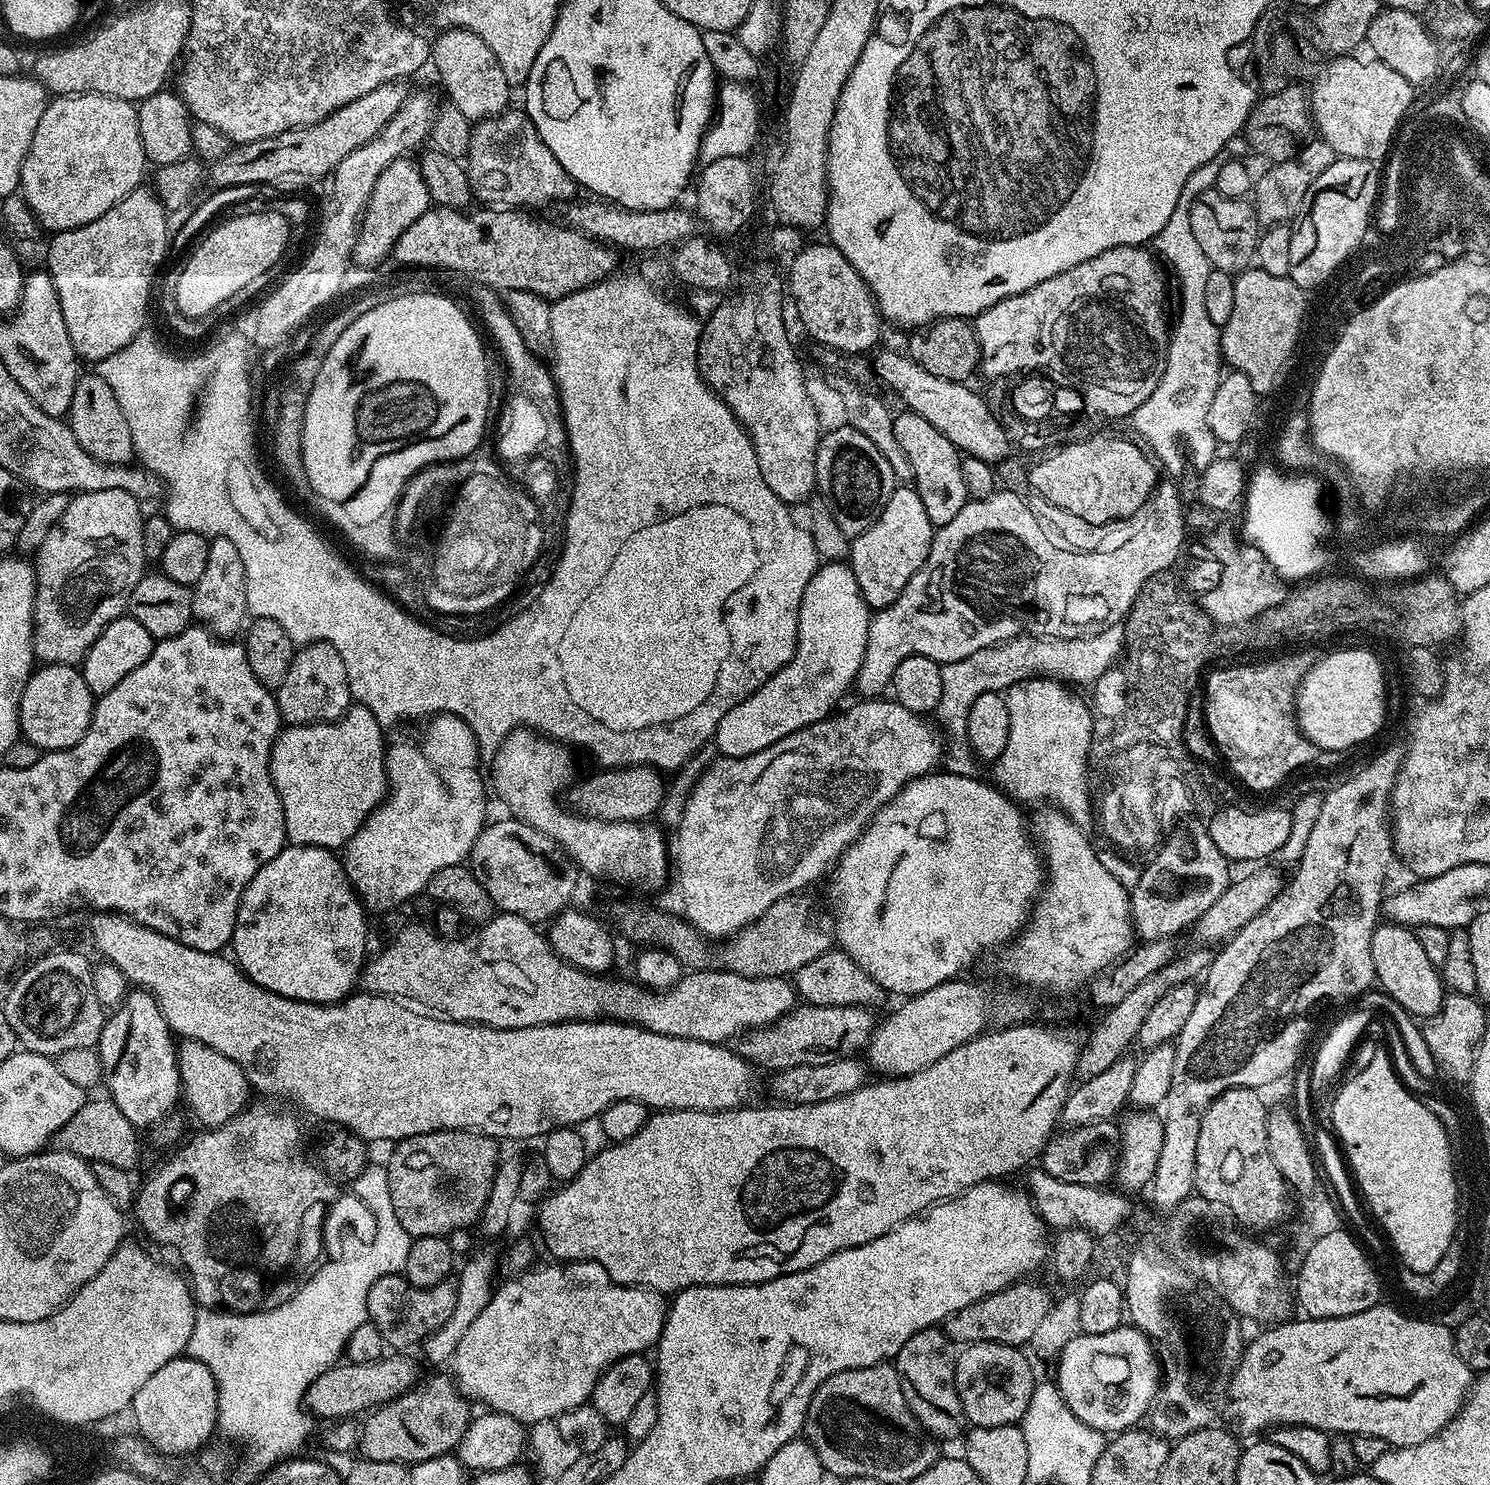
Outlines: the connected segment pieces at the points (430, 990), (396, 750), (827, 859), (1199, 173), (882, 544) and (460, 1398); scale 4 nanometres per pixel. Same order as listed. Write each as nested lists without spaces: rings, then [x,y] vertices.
[[[500,912],[499,914],[493,915],[492,919],[479,929],[479,932],[480,945],[477,948],[467,948],[462,941],[456,940],[457,938],[445,938],[433,931],[431,927],[425,926],[423,928],[420,924],[412,924],[409,928],[402,929],[373,960],[371,957],[365,963],[364,970],[360,973],[359,983],[365,992],[371,992],[377,996],[390,996],[401,1002],[411,1002],[421,1009],[431,1010],[433,1013],[439,1014],[441,1017],[449,1020],[460,1020],[463,1024],[485,1024],[488,1028],[533,1028],[534,1026],[542,1026],[543,1024],[567,1024],[577,1020],[589,1021],[607,1018],[621,1024],[638,1024],[641,1028],[645,1028],[651,1032],[657,1032],[658,1034],[701,1040],[702,1042],[710,1042],[711,1044],[732,1042],[741,1034],[751,1032],[752,1029],[767,1028],[769,1025],[787,1015],[798,1004],[798,993],[795,987],[787,979],[779,976],[771,976],[770,978],[746,978],[742,974],[734,974],[733,972],[723,970],[692,970],[681,976],[680,981],[672,988],[657,992],[650,988],[641,987],[636,982],[627,984],[624,980],[603,980],[605,978],[603,975],[583,972],[581,968],[576,968],[572,964],[565,962],[552,948],[552,945],[548,943],[547,935],[537,925],[531,924],[528,920],[518,918],[509,912]]]
[[[447,714],[433,715],[424,726],[420,740],[400,740],[397,744],[387,745],[384,761],[388,795],[379,808],[364,819],[363,826],[346,841],[342,849],[346,878],[369,913],[388,912],[395,904],[414,899],[419,892],[427,889],[430,878],[438,870],[464,864],[471,857],[474,842],[489,819],[490,792],[486,787],[485,773],[484,776],[480,773],[482,753],[474,738],[474,730],[470,730],[462,718]]]
[[[864,698],[857,708],[849,712],[843,710],[826,717],[825,720],[814,722],[778,742],[774,746],[766,746],[766,750],[758,750],[745,756],[726,756],[716,758],[716,761],[701,774],[684,804],[684,813],[680,816],[680,829],[674,840],[674,868],[680,871],[680,892],[684,895],[683,915],[689,924],[696,927],[705,938],[720,936],[727,938],[736,932],[741,932],[747,924],[753,924],[774,902],[799,893],[807,884],[812,884],[820,875],[827,873],[839,861],[840,855],[860,837],[867,828],[876,811],[889,804],[901,790],[919,776],[929,775],[942,760],[942,736],[937,725],[931,719],[921,718],[917,713],[906,710],[895,698]]]
[[[1219,159],[1211,160],[1198,166],[1198,170],[1186,178],[1186,186],[1182,186],[1174,214],[1170,214],[1166,226],[1158,230],[1154,241],[1155,255],[1163,258],[1166,264],[1168,259],[1167,267],[1174,281],[1174,292],[1175,295],[1176,292],[1180,295],[1180,313],[1177,316],[1175,313],[1170,328],[1166,370],[1158,386],[1154,386],[1154,394],[1150,394],[1150,398],[1146,398],[1146,402],[1142,402],[1142,406],[1138,406],[1138,410],[1132,413],[1130,423],[1136,427],[1137,434],[1152,447],[1151,455],[1160,464],[1164,463],[1165,470],[1169,472],[1165,473],[1172,478],[1177,478],[1184,472],[1183,444],[1188,447],[1188,456],[1196,470],[1210,466],[1210,462],[1218,456],[1218,441],[1207,421],[1210,404],[1222,379],[1220,328],[1210,322],[1210,313],[1206,311],[1206,278],[1210,278],[1214,269],[1206,254],[1202,254],[1202,246],[1198,246],[1194,238],[1194,230],[1190,226],[1190,206],[1197,196],[1215,185],[1220,166]]]
[[[897,486],[886,502],[886,510],[850,544],[850,567],[869,609],[888,608],[902,594],[906,582],[926,562],[933,535],[934,526],[926,518],[926,506],[922,506],[915,487]]]
[[[451,1375],[432,1376],[429,1380],[421,1379],[390,1402],[373,1408],[359,1422],[344,1418],[333,1423],[328,1432],[328,1444],[336,1452],[352,1452],[357,1448],[365,1460],[395,1460],[411,1466],[419,1460],[446,1456],[459,1449],[460,1440],[474,1415],[473,1409],[468,1407],[468,1397],[460,1393]]]

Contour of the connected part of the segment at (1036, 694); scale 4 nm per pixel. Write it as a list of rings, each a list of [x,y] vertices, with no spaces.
[[[1029,678],[1018,681],[1007,695],[1007,709],[1010,715],[1010,733],[1006,748],[998,763],[993,765],[993,781],[1017,803],[1046,798],[1060,811],[1067,813],[1084,835],[1090,836],[1096,830],[1096,816],[1092,801],[1090,783],[1090,755],[1092,743],[1093,711],[1089,703],[1074,692],[1067,683],[1051,678]]]

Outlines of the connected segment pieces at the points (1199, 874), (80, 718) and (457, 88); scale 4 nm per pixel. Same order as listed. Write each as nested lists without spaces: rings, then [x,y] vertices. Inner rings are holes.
[[[1195,818],[1189,819],[1183,827],[1177,830],[1170,842],[1159,845],[1158,851],[1151,857],[1151,859],[1153,858],[1152,865],[1143,869],[1138,884],[1130,890],[1132,927],[1135,935],[1141,941],[1161,940],[1167,936],[1174,938],[1183,928],[1191,929],[1196,920],[1202,918],[1202,914],[1206,914],[1206,910],[1210,910],[1210,906],[1214,906],[1214,902],[1218,902],[1218,898],[1222,898],[1222,894],[1234,879],[1233,873],[1228,873],[1230,861],[1222,854],[1222,850],[1218,850],[1218,846],[1214,846],[1207,827],[1199,819],[1196,820]],[[1184,832],[1187,834],[1188,840],[1183,841],[1186,846],[1192,848],[1192,854],[1191,856],[1183,855],[1180,857],[1178,853],[1179,842],[1181,842],[1180,838]]]
[[[44,664],[24,683],[20,699],[20,731],[23,739],[34,742],[44,752],[57,752],[82,742],[92,721],[94,697],[79,667]]]
[[[452,26],[447,31],[440,41],[432,44],[430,57],[431,67],[436,67],[436,72],[448,91],[447,99],[455,108],[462,110],[466,119],[473,122],[490,120],[493,116],[500,115],[509,107],[510,85],[502,75],[502,66],[498,66],[490,46],[486,46],[478,34],[465,28]]]

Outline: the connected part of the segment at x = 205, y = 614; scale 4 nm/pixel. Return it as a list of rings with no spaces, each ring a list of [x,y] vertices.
[[[214,536],[209,539],[202,578],[191,585],[191,590],[193,617],[213,636],[232,638],[240,627],[240,631],[245,627],[244,616],[249,615],[246,602],[246,566],[242,566],[242,558],[230,538]]]

